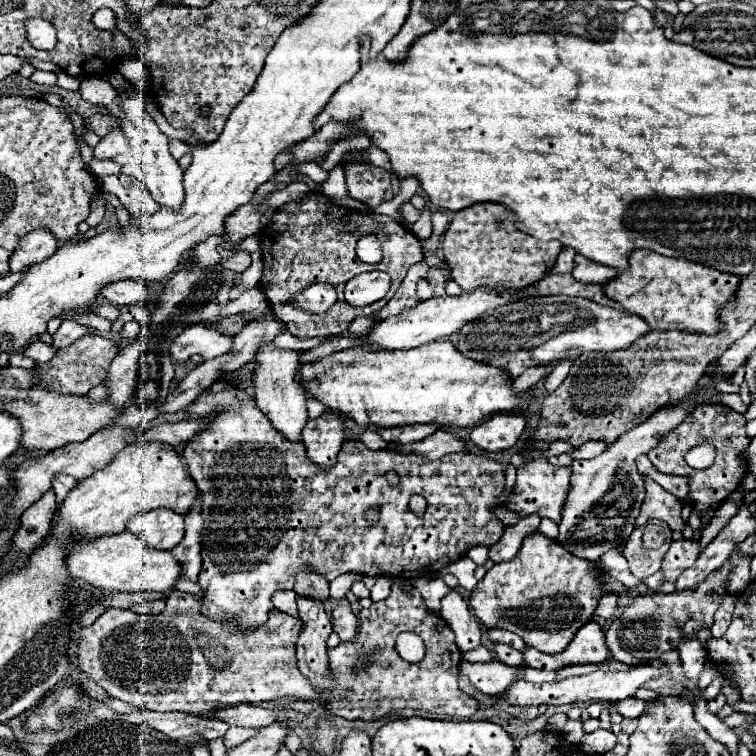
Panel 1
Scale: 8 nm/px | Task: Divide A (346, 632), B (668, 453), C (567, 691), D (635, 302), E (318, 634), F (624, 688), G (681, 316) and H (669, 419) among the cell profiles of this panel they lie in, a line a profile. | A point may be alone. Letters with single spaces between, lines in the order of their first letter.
A
B
C F
D G
E
H

